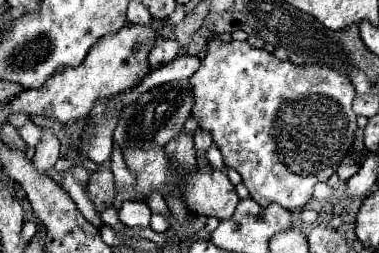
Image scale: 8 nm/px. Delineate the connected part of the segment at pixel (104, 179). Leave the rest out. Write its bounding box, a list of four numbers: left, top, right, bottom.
[86,159,116,217]

